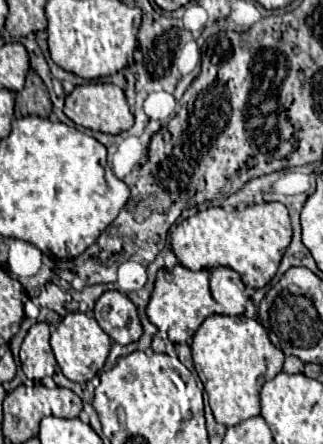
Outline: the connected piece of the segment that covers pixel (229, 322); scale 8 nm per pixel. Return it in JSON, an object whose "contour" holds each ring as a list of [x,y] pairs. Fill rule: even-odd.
{"contour":[[[210,315],[196,331],[190,347],[195,370],[208,393],[216,421],[232,427],[260,415],[260,389],[282,371],[284,353],[272,345],[268,331],[256,319],[244,315]]]}

